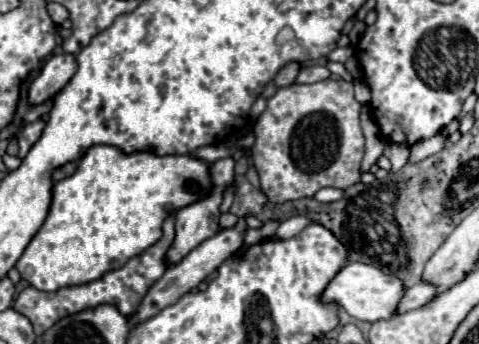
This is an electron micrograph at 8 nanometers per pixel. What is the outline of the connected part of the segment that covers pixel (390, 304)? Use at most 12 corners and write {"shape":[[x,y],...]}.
{"shape":[[349,262],[325,288],[353,318],[395,316],[405,284],[379,268]]}

